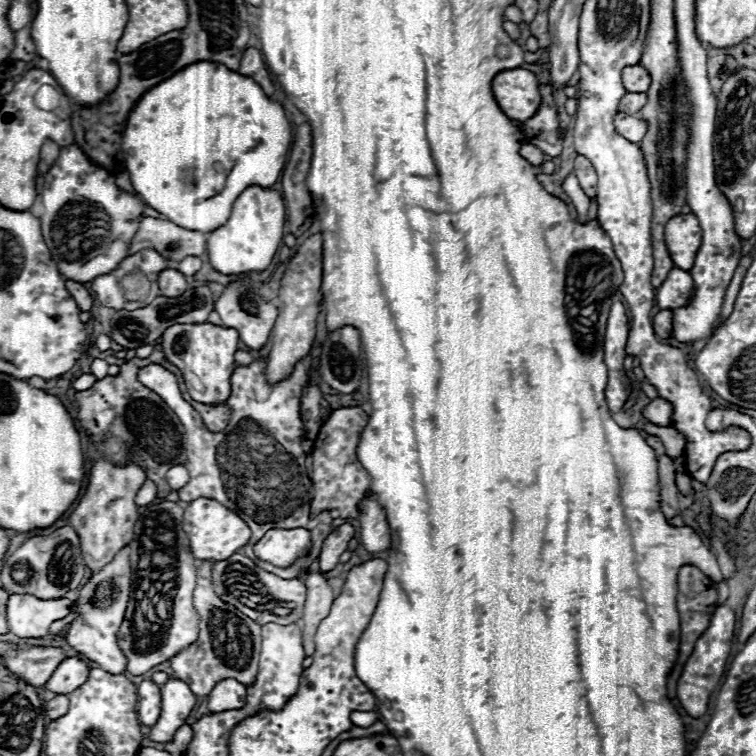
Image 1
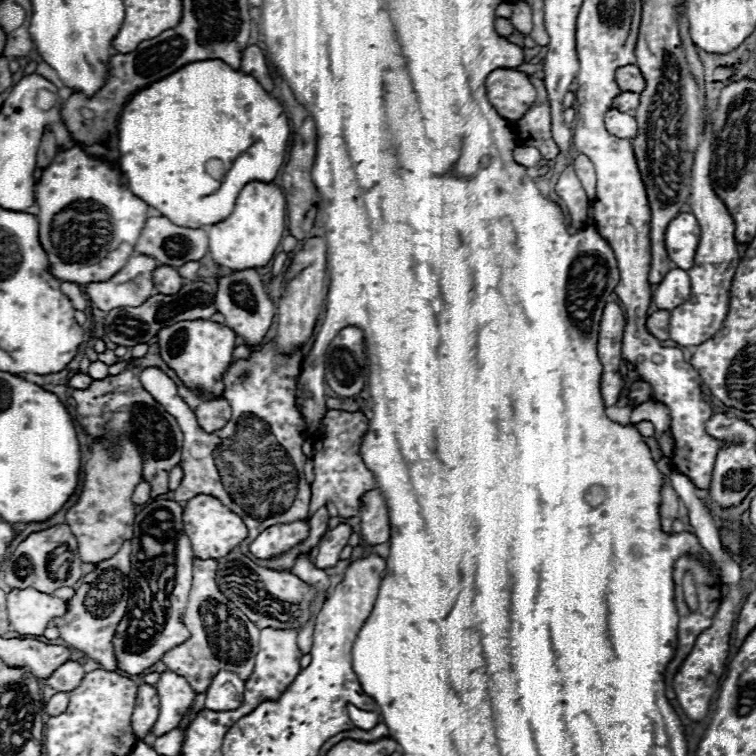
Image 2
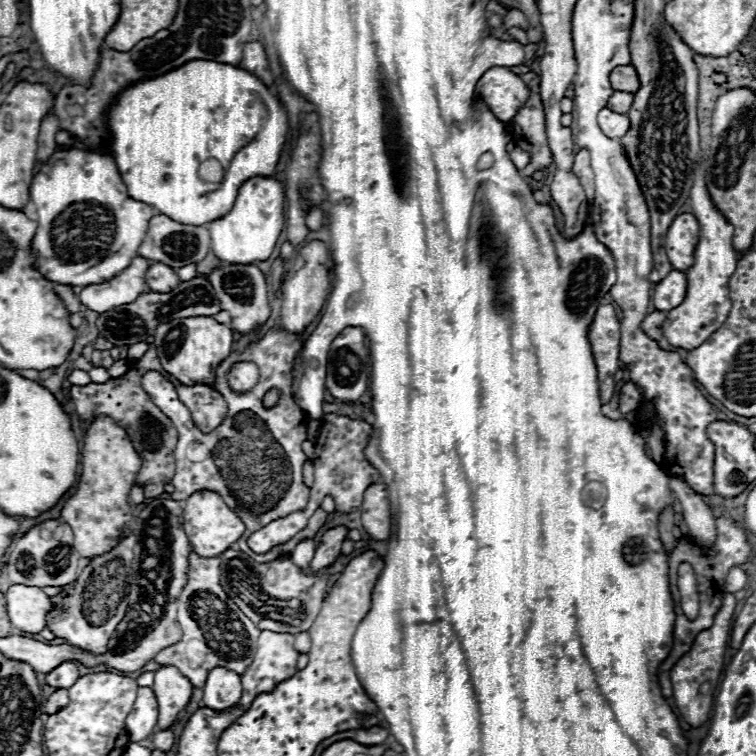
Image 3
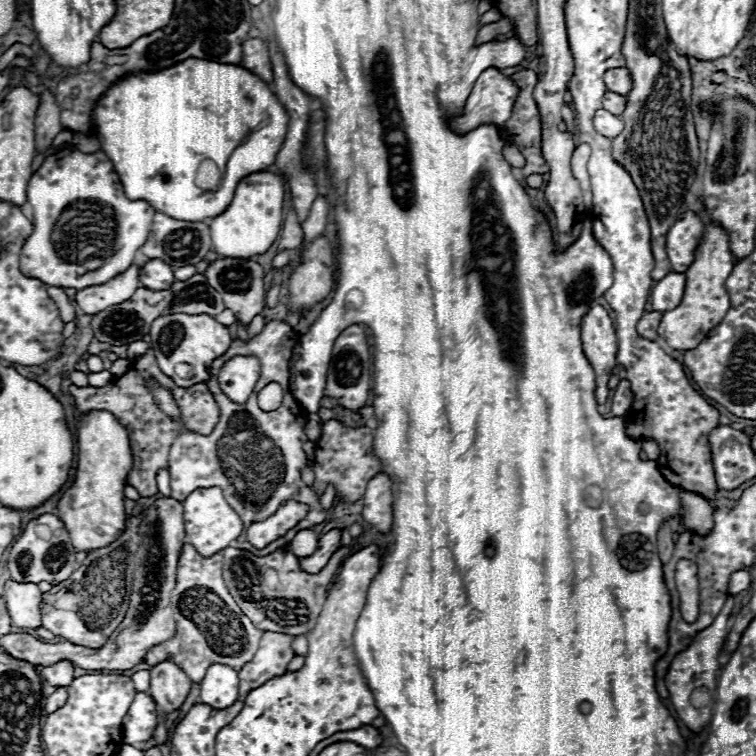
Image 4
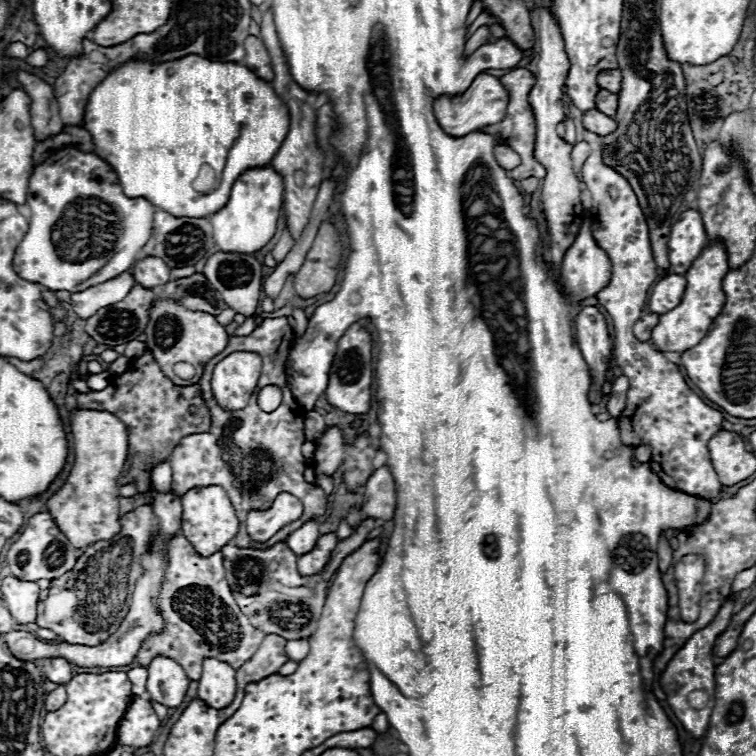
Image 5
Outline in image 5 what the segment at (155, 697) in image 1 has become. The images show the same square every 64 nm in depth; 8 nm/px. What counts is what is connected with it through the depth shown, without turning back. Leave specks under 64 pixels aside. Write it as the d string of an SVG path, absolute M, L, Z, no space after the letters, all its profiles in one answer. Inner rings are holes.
M136 696L118 724L116 742L130 748L150 746L154 742L154 734L158 726L160 726L160 720L154 714L150 702Z

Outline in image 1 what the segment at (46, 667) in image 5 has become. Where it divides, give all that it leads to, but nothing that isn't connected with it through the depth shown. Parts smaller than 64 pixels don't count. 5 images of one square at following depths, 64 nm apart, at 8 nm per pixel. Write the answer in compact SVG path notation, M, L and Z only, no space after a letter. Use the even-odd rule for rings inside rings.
M66 658L50 676L50 680L44 684L46 690L52 690L54 694L70 694L78 686L82 686L88 678L88 666L78 658Z

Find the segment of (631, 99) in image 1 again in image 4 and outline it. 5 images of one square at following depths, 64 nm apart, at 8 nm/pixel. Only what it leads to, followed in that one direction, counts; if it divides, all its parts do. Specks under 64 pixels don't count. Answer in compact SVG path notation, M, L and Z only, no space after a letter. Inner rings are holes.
M606 92L604 94L604 100L602 100L602 108L606 112L616 112L616 116L620 116L624 112L624 106L626 106L626 98L620 96L620 94L614 94L614 92Z

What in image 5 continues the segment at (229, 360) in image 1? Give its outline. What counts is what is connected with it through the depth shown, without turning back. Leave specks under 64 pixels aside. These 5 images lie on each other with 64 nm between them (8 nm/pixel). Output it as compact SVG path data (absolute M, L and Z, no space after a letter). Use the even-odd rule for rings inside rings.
M158 298L152 302L150 310L148 310L148 328L144 330L146 334L146 344L148 350L154 354L156 362L160 364L162 372L180 386L190 386L196 384L202 376L204 364L216 356L218 352L222 352L228 344L228 332L226 328L212 316L206 312L194 312L184 308L180 302L176 300L168 300L168 298ZM178 362L186 362L190 366L194 366L194 376L192 378L180 378L174 376L174 366Z

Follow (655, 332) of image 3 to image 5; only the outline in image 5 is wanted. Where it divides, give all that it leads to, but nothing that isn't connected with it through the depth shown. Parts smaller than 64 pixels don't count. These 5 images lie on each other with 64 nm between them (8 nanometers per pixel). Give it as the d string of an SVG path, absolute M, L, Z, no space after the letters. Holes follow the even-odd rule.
M644 314L632 328L632 334L640 340L640 342L646 342L650 340L650 334L652 334L652 328L658 324L658 314Z

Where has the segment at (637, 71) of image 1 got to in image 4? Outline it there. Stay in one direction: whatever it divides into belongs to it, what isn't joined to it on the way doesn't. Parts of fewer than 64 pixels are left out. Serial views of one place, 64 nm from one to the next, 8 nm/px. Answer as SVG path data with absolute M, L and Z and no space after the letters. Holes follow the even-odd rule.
M612 68L608 72L604 72L604 84L610 92L630 92L632 82L630 82L630 74L626 68Z

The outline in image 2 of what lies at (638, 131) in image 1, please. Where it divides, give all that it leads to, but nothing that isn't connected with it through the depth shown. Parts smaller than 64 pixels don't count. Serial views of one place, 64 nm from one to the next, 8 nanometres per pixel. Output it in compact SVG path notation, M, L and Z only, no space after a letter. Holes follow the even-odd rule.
M614 108L604 114L604 126L612 136L618 136L618 138L632 138L638 130L638 124L630 114L618 112Z

